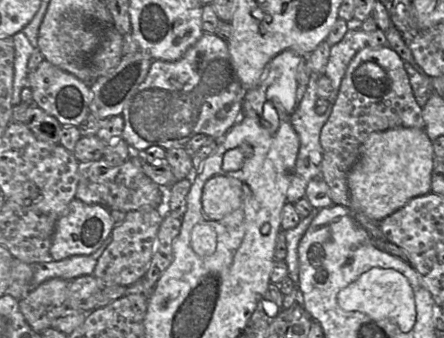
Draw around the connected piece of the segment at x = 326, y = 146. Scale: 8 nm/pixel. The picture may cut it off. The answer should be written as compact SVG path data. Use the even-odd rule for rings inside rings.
M366 46L351 60L338 96L333 102L332 112L320 134L323 149L321 176L330 188L333 204L346 207L355 216L356 210L353 207L347 179L351 168L360 157L361 147L371 133L398 127L425 129L422 108L416 101L401 57L389 46L381 48Z

